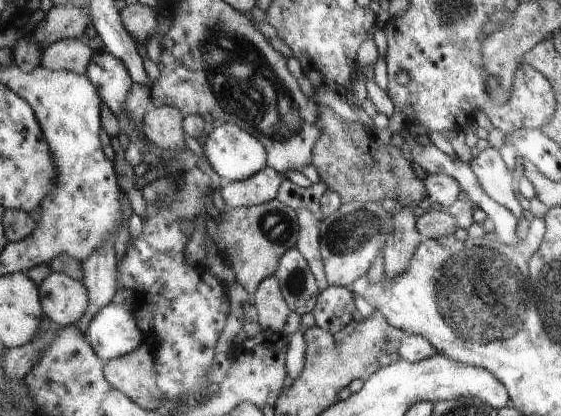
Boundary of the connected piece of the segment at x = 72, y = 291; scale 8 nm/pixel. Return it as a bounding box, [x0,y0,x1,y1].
[39,272,89,327]

